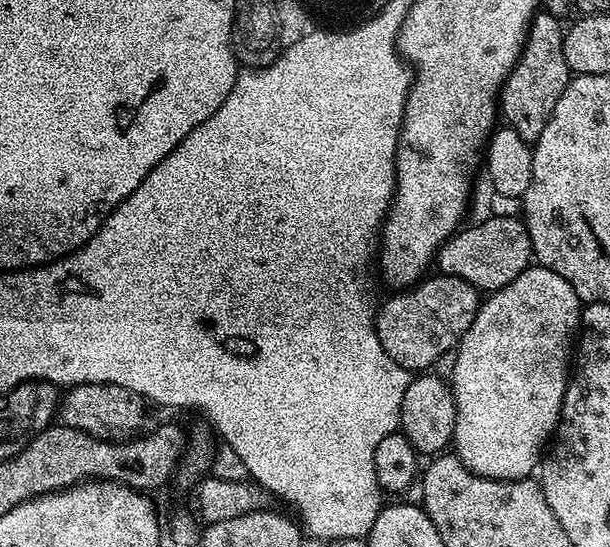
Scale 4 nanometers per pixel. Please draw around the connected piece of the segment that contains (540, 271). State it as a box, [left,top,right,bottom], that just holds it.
[451,264,583,482]

